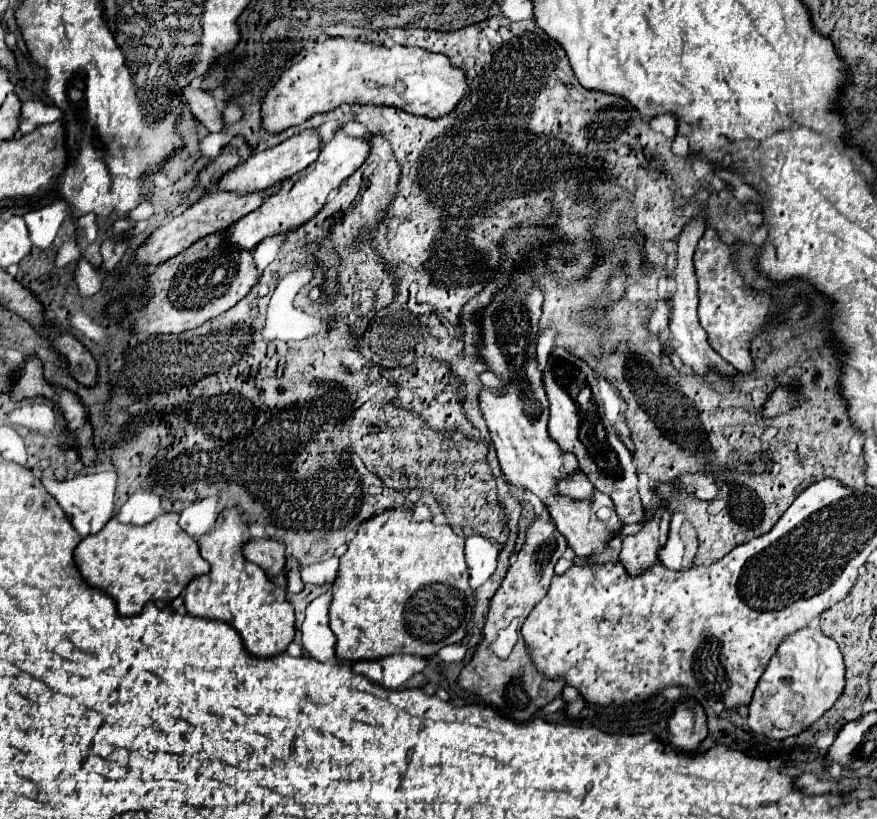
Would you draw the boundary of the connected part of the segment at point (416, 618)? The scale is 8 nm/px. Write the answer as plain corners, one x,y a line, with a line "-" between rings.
387,509
371,519
367,519
363,525
359,525
353,541
349,543
347,551
339,557
339,573
337,579
331,587
331,605
329,605
329,627
337,637
335,643
335,657
343,659
343,661
373,661
373,659
381,659
381,657
389,657
395,653
411,653
411,655
421,655
421,657
431,657
435,655
441,647
445,645
453,645
453,643
461,643
467,635
467,623
471,619
471,615
467,615
471,611
471,603
459,603
459,593
471,601
473,599
473,589
467,585
469,583
469,573
465,571
465,557
463,557
463,537
455,537
455,533
451,531
451,527
447,525
435,525
431,519
427,521
415,521
411,515
411,509

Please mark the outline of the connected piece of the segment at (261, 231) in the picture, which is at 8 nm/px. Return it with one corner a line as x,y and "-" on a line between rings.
341,127
335,131
333,139
323,147
319,159
309,165
305,171
293,175
291,179
283,181
283,187
279,193
275,193
273,197
269,197
259,209
255,209
253,213
245,215
241,221
237,221
235,225
229,227
227,233
227,241
243,247
243,249
253,249
257,243
261,243
265,237
275,235
275,233
283,233
291,227
297,227
305,221
309,221
315,213
321,211
321,207
327,201
327,195
337,189
347,177
351,177
369,157
369,143
367,139
355,139
349,137

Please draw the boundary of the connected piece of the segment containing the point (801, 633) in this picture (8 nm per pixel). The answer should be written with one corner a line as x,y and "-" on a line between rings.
799,629
779,643
775,657
771,657
761,675
749,705
749,727
753,733
769,739
799,735
833,707
837,697
843,693
843,687
845,665
837,643
817,629

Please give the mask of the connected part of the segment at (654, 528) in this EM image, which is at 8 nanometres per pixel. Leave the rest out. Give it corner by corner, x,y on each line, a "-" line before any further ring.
659,507
649,519
643,521
639,533
627,535
623,539
621,563
629,569
629,573
639,573
645,567
657,563
657,551
667,541
671,511

